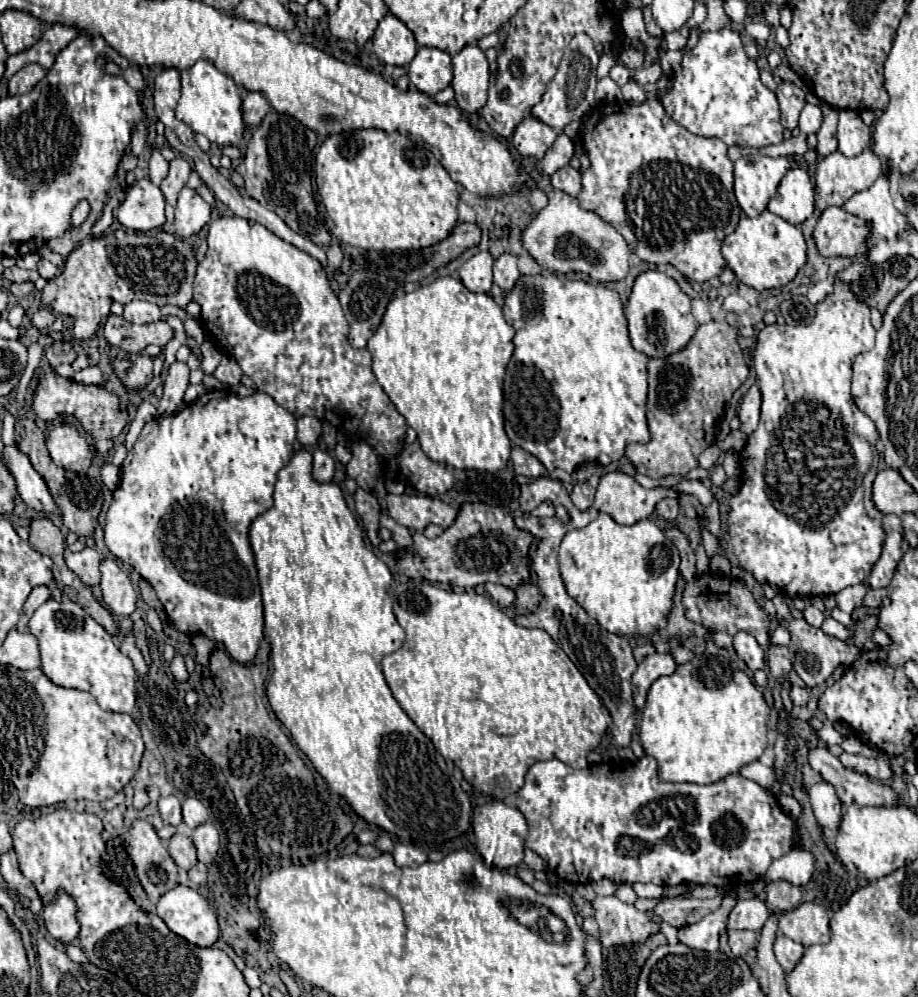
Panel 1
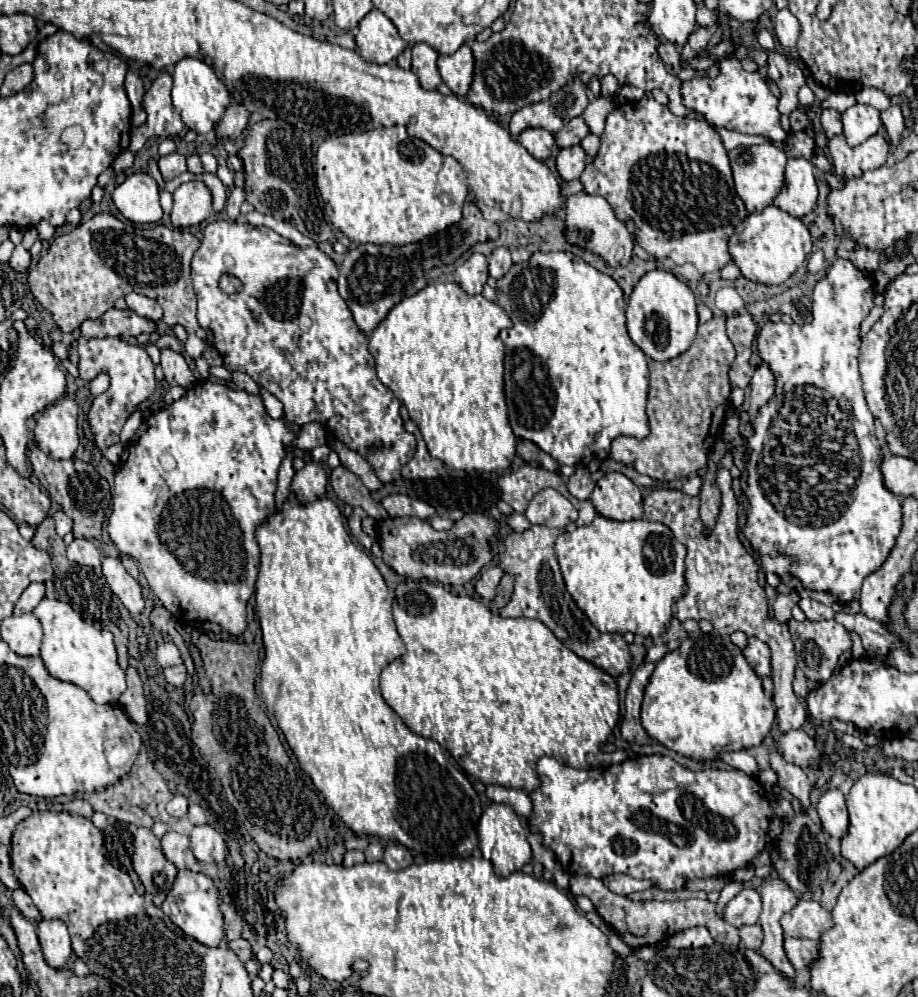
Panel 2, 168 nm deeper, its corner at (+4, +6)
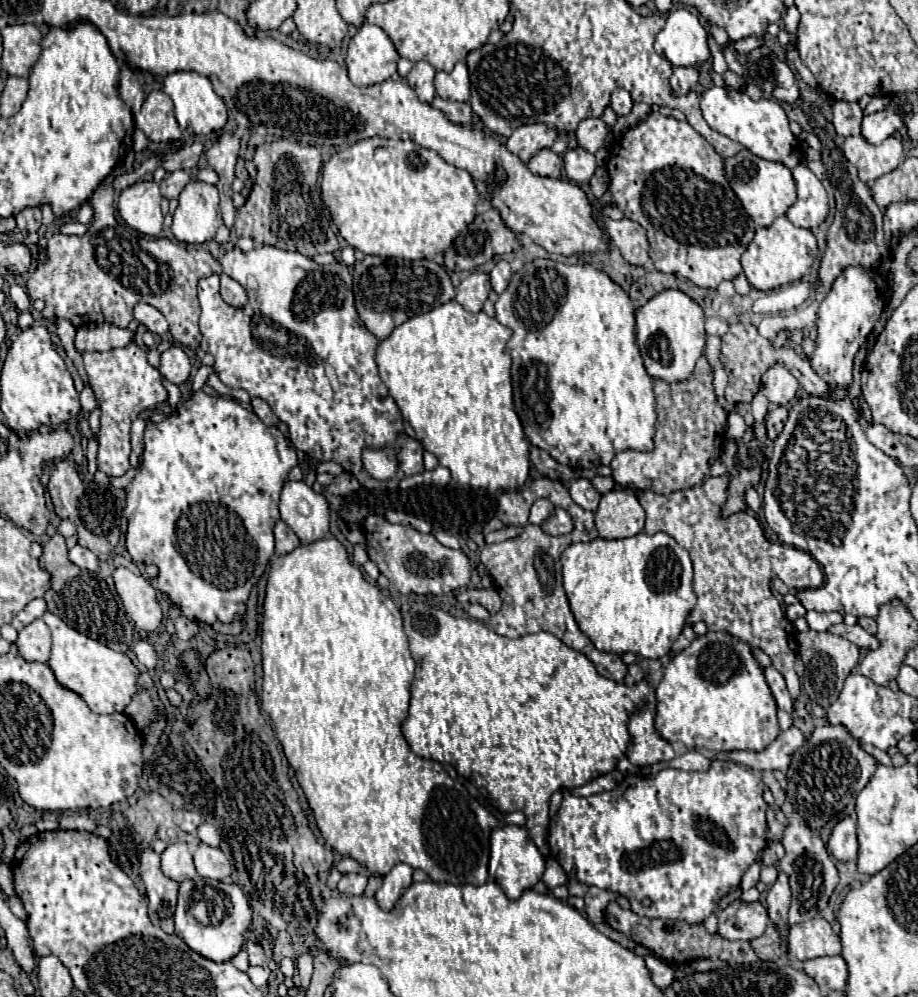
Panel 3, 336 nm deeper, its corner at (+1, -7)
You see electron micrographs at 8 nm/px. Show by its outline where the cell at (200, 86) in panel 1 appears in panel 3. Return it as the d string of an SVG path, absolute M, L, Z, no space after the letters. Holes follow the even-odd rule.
M174 72L164 78L162 88L174 102L174 116L182 130L186 130L190 136L208 136L216 130L220 130L226 124L228 110L224 100L214 92L210 80L198 72Z

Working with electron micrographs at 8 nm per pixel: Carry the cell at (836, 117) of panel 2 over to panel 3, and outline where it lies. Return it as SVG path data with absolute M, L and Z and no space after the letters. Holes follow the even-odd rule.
M834 102L832 104L832 124L838 136L856 136L860 134L862 108L856 102Z

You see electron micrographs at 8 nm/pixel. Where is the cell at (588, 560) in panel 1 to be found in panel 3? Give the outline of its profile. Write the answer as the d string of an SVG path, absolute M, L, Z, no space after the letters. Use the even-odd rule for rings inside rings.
M666 532L570 544L560 562L572 614L602 652L634 652L654 660L666 656L696 604L690 554Z

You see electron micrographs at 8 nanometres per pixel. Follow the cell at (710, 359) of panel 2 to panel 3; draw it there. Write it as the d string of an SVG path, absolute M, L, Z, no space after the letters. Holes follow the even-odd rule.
M700 356L690 378L682 382L654 380L656 394L656 436L652 452L624 450L618 452L610 464L612 478L622 488L650 490L656 494L670 494L676 490L688 490L700 484L710 464L720 456L724 444L726 416L728 412L718 404L714 392L714 370L706 356Z

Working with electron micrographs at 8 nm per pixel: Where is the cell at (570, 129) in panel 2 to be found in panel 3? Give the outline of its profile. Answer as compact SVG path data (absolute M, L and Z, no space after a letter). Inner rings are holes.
M586 118L576 128L576 142L588 152L596 152L608 134L608 126L600 118Z

